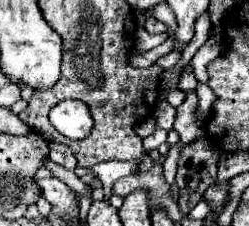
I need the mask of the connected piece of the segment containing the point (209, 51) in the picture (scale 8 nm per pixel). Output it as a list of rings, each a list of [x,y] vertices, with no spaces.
[[[210,37],[210,39],[198,49],[198,53],[194,55],[194,59],[190,61],[190,65],[194,67],[194,75],[196,75],[198,81],[202,81],[202,83],[208,81],[206,65],[208,65],[210,61],[214,61],[218,55],[220,55],[220,43],[218,43],[214,37]]]

